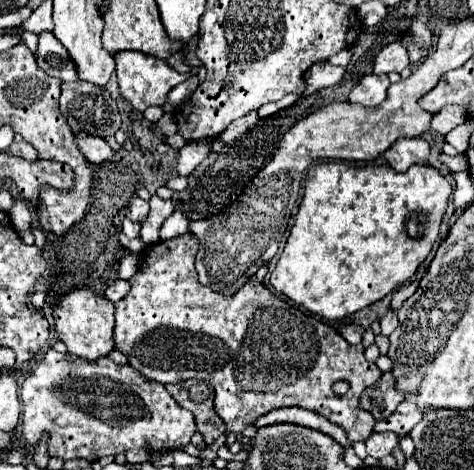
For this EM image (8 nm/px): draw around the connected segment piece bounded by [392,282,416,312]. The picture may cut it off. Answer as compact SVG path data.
M416 282L406 284L406 286L402 286L400 290L396 290L394 296L392 296L392 310L398 312L398 310L402 308L402 304L404 304L404 302L414 294L414 292L416 292Z

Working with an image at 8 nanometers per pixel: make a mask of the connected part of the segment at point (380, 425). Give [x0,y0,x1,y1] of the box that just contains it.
[374,394,422,436]

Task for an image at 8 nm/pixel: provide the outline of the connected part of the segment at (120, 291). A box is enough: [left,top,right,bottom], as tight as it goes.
[106,280,130,302]

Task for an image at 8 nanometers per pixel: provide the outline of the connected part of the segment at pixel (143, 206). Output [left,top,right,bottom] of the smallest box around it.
[126,197,148,224]

